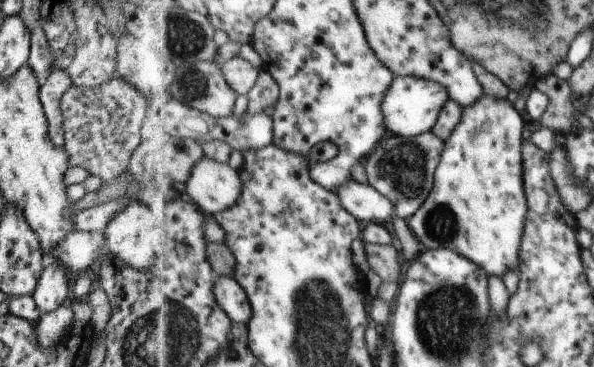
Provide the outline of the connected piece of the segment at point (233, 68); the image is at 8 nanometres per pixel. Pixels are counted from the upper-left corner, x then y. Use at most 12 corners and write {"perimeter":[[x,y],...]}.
{"perimeter":[[239,55],[221,67],[238,94],[248,96],[261,69]]}

